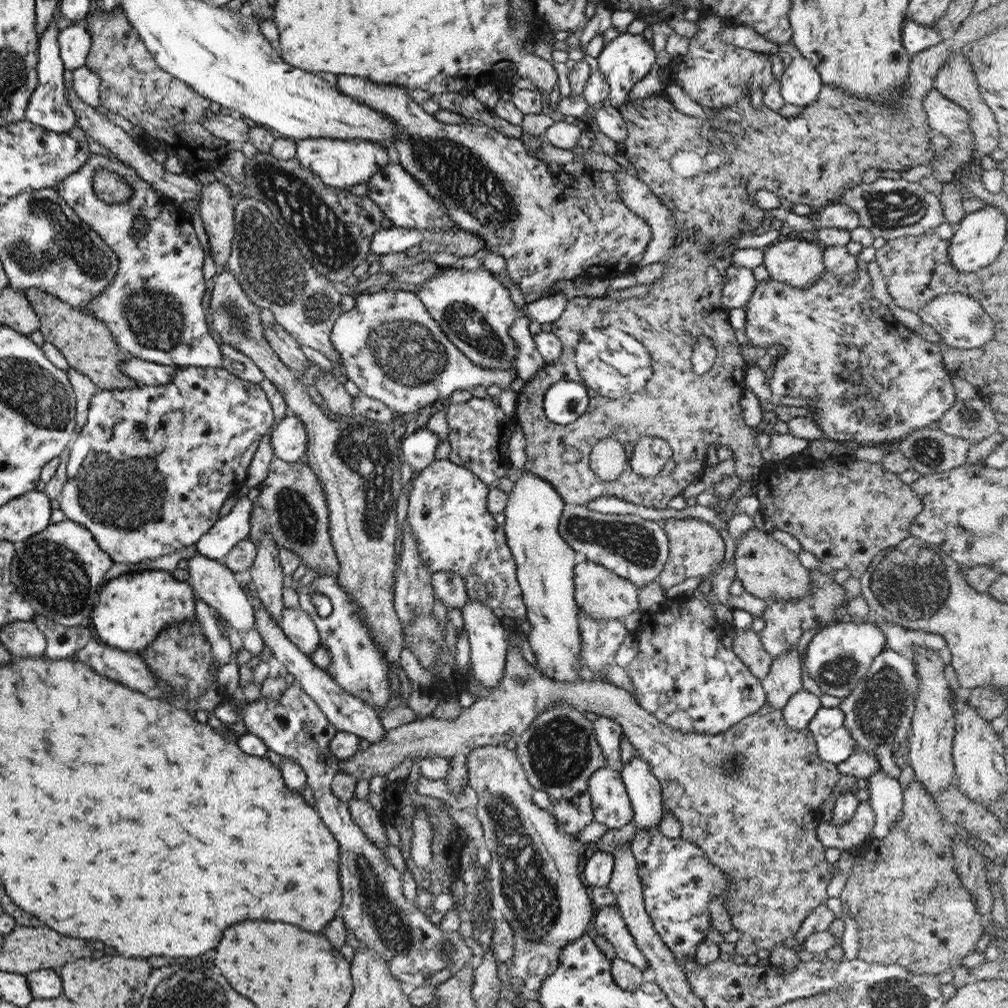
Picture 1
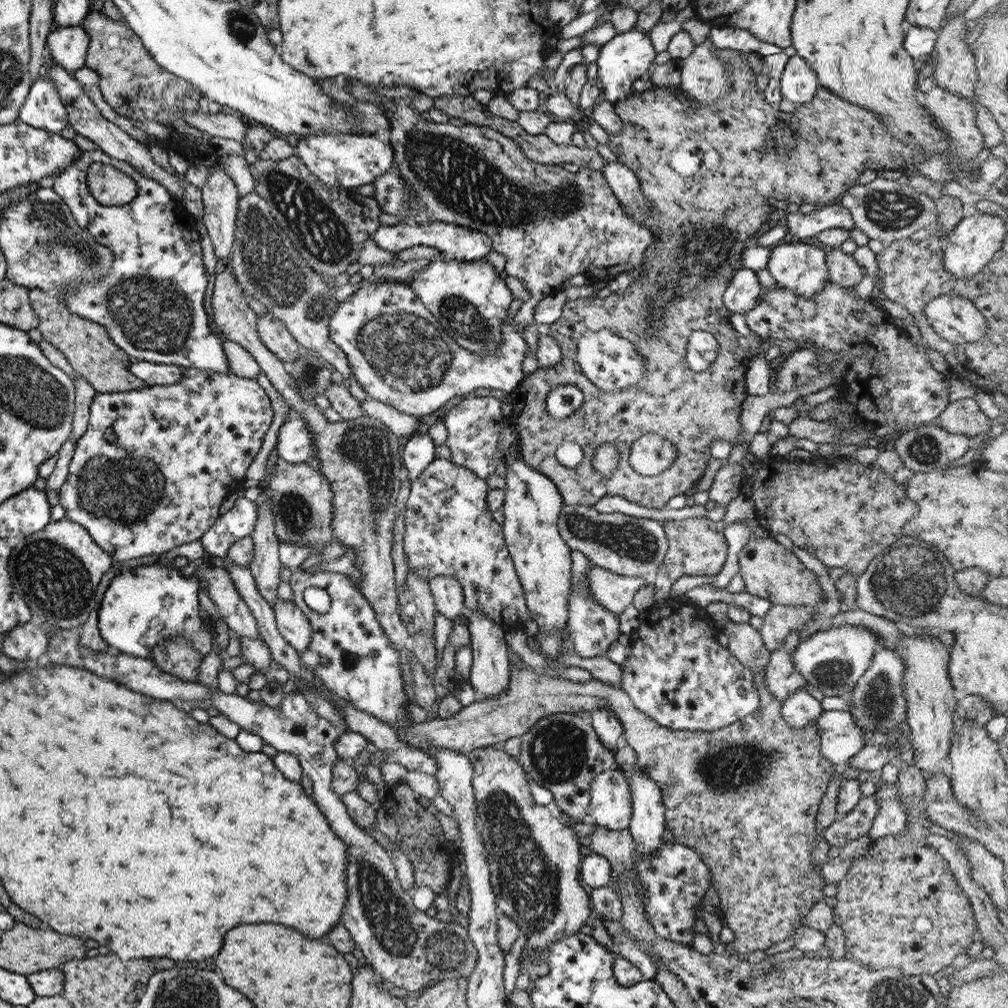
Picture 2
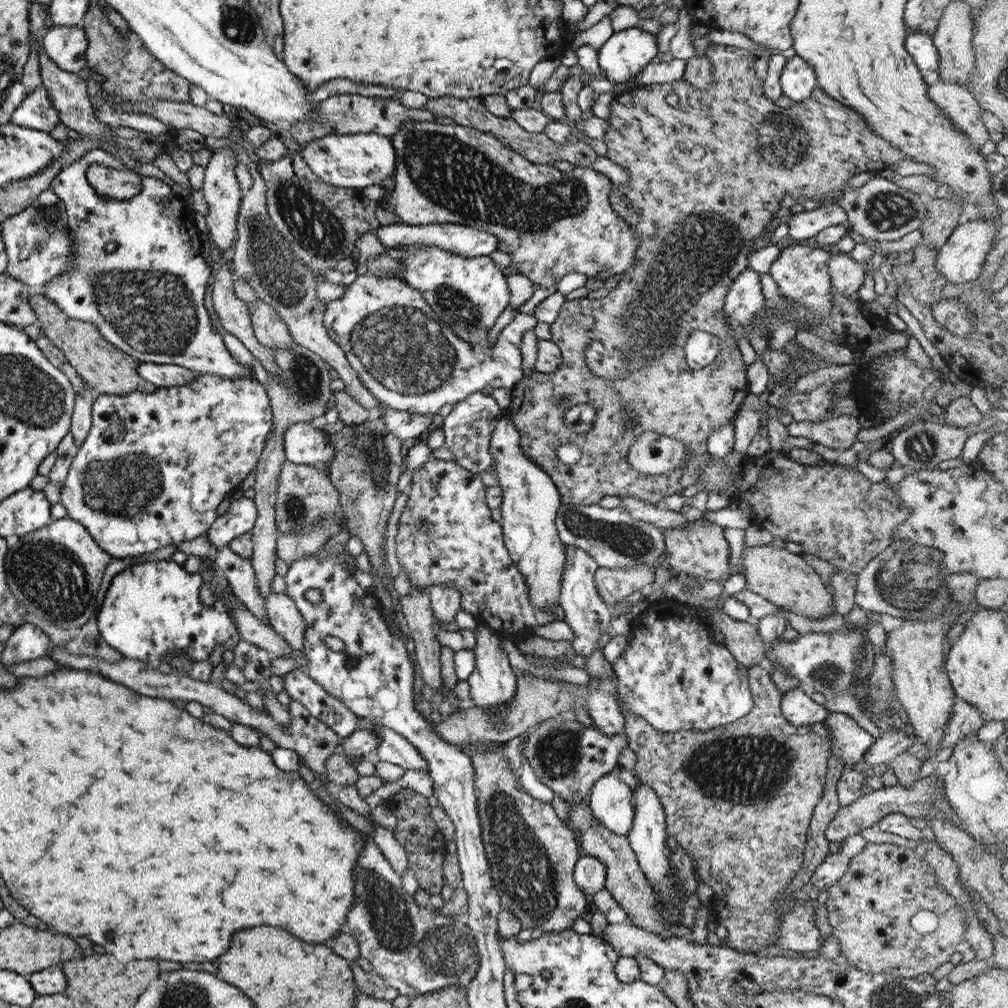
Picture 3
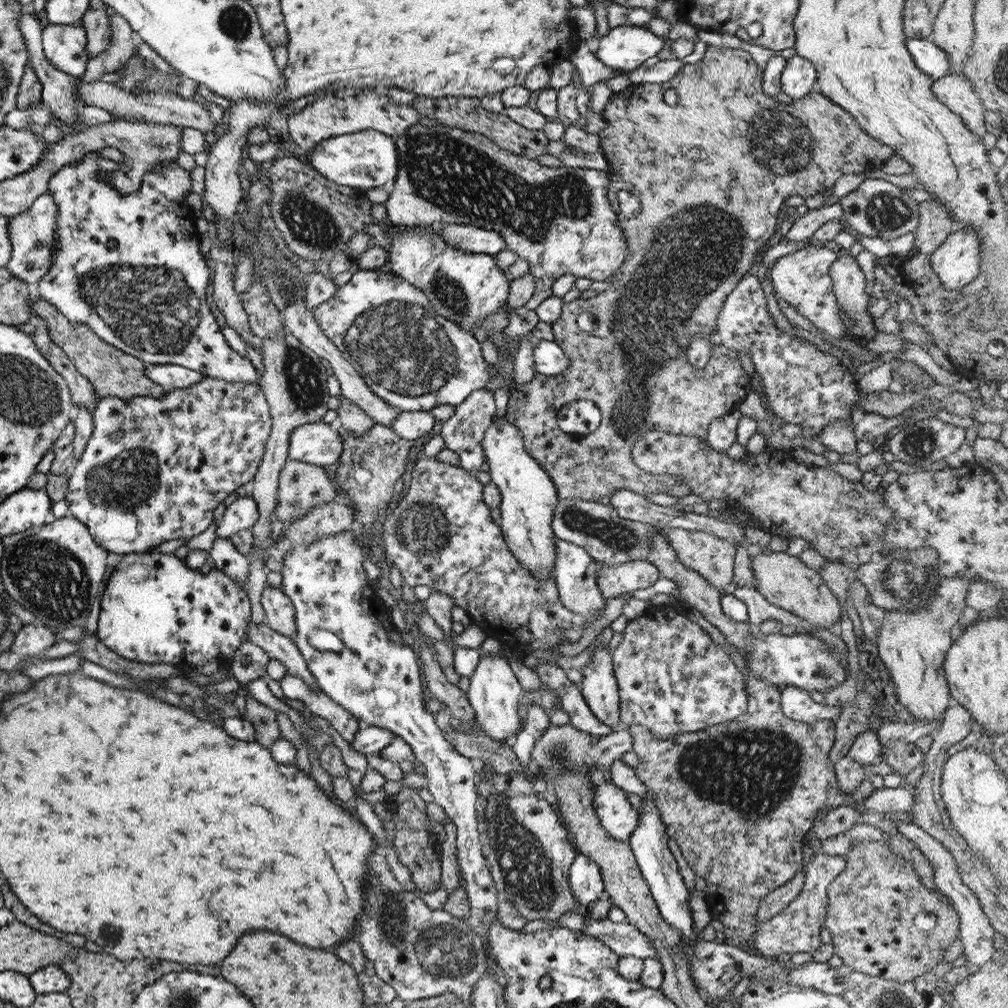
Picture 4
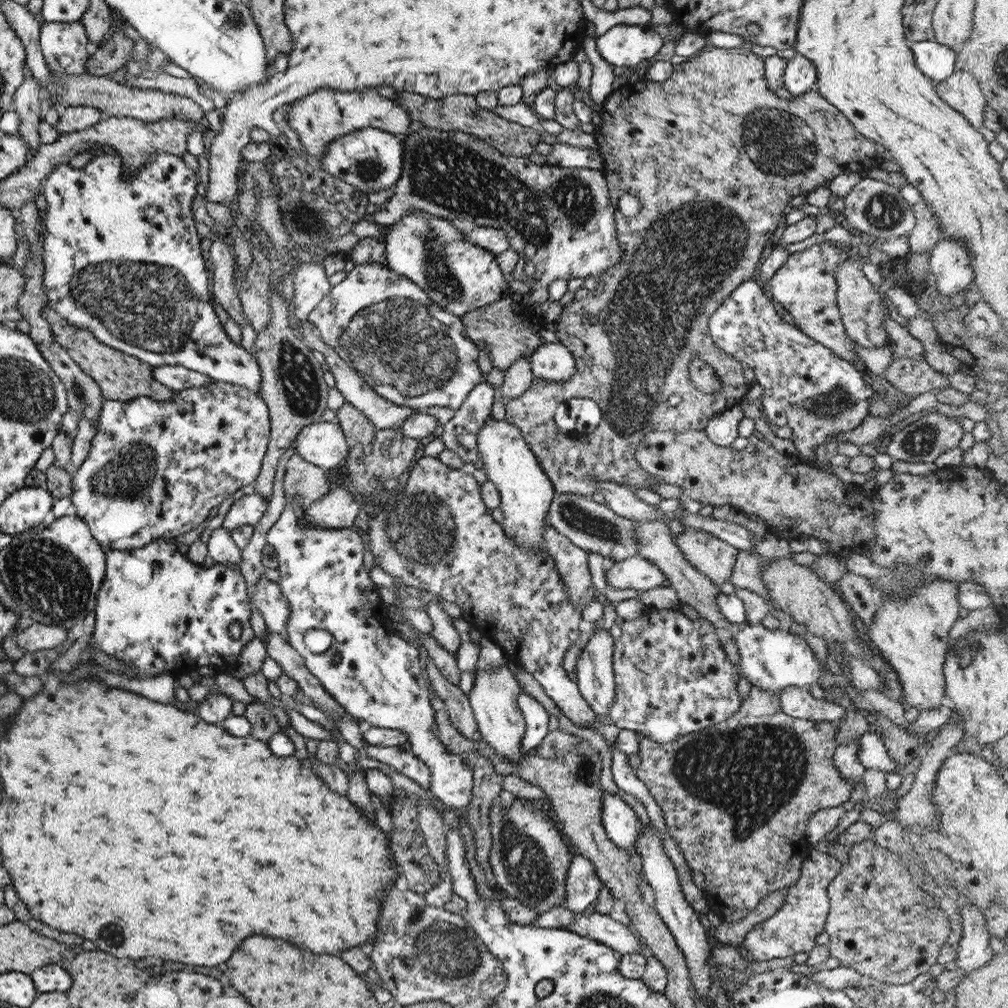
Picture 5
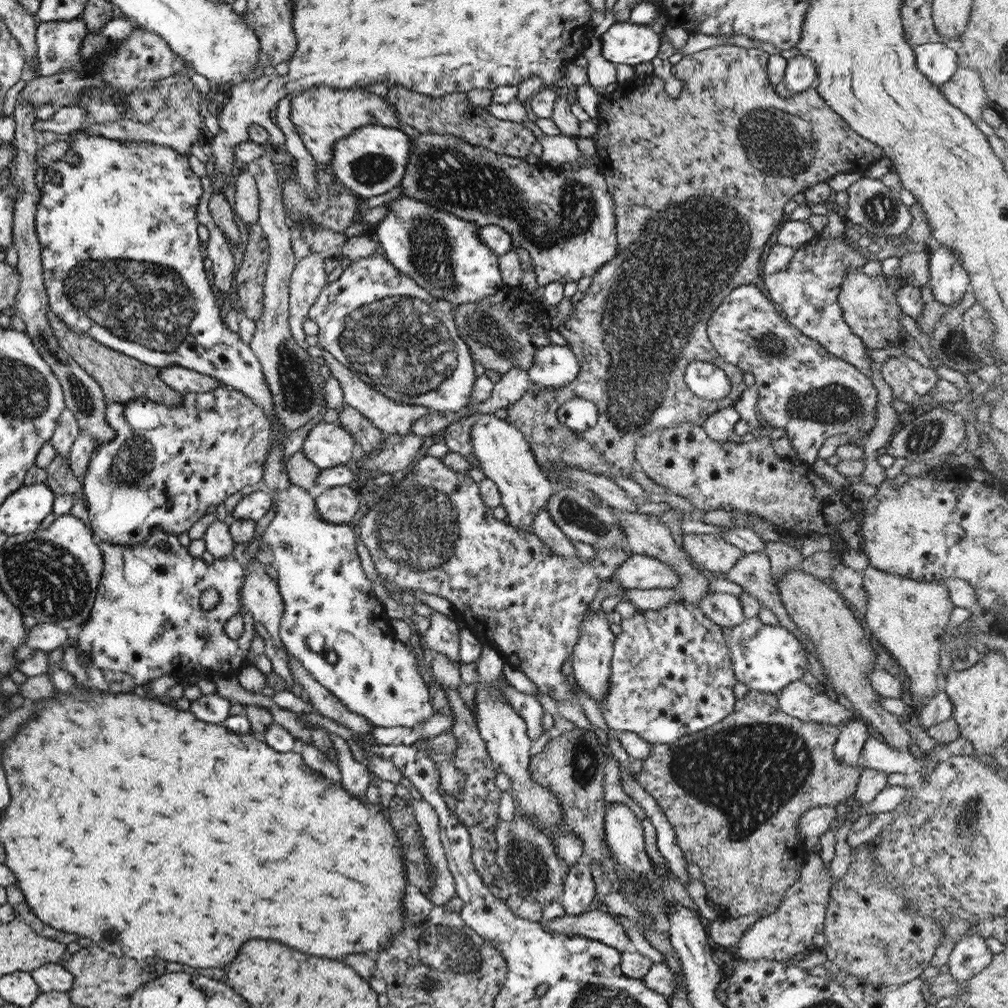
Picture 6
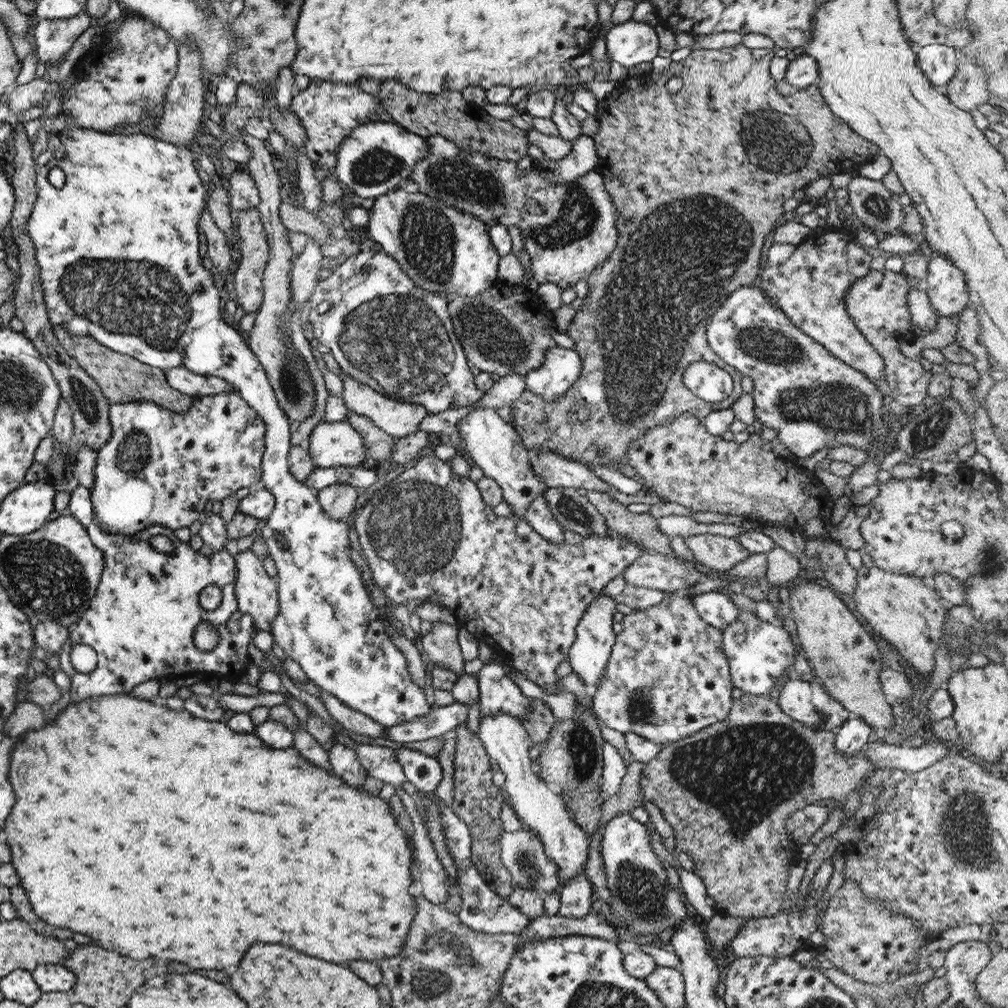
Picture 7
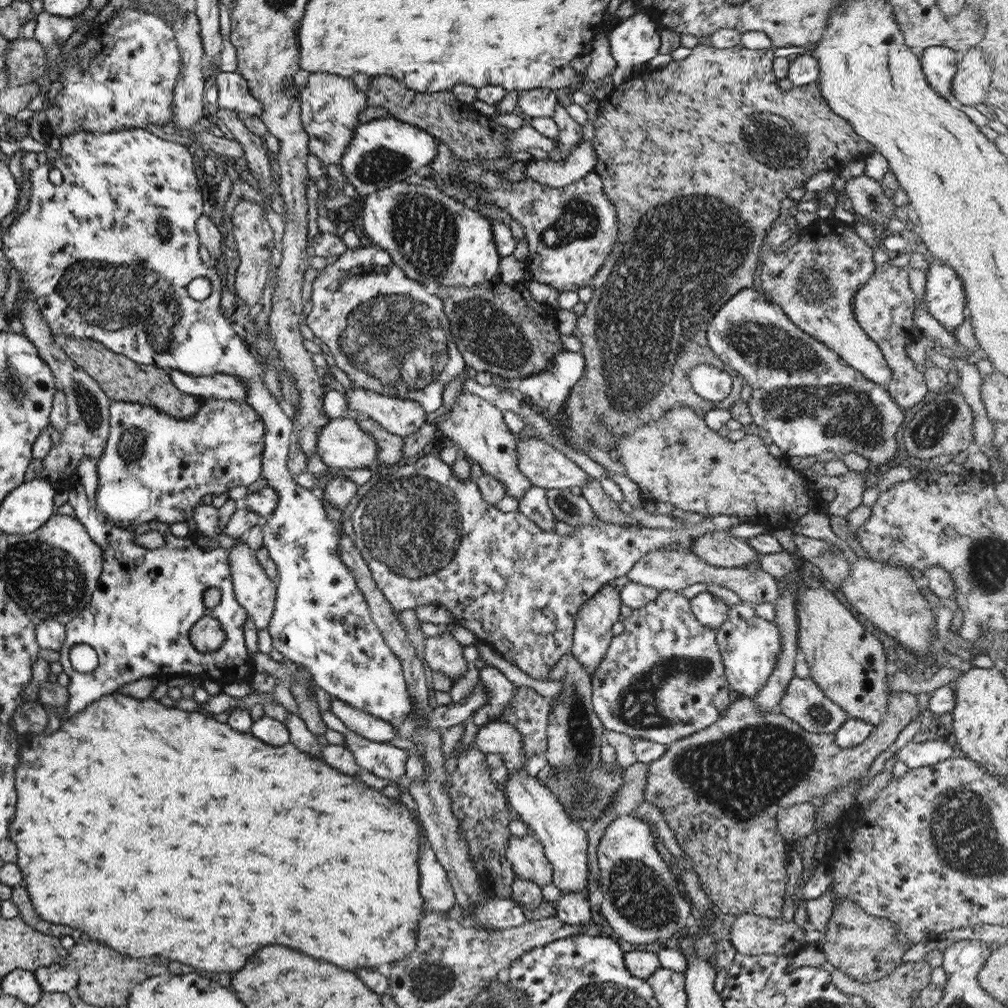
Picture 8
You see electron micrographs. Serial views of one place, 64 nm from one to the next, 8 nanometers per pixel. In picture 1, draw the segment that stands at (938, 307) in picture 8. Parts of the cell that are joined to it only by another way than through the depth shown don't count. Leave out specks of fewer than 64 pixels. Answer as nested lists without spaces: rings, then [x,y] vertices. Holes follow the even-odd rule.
[[[987,204],[981,210],[975,210],[964,216],[959,228],[948,241],[947,258],[957,272],[971,273],[991,265],[1006,247],[1007,216],[999,208]]]

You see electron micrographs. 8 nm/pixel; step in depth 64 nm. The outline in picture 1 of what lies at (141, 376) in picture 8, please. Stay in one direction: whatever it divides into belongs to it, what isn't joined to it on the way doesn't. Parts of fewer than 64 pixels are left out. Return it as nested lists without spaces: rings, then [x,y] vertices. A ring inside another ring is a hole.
[[[46,292],[25,294],[31,308],[39,319],[38,331],[44,342],[50,342],[65,357],[68,366],[84,374],[99,390],[119,390],[138,386],[132,378],[125,376],[119,369],[125,354],[119,351],[113,336],[97,319],[71,308],[67,303]]]

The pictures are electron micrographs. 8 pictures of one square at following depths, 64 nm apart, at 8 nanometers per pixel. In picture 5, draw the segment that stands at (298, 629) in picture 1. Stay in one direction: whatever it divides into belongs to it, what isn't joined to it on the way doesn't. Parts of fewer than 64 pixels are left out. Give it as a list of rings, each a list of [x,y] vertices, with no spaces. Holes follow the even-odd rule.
[[[264,575],[255,584],[253,592],[247,592],[253,606],[261,614],[266,630],[283,633],[289,618],[290,608],[287,599],[281,594],[277,583],[265,579]]]

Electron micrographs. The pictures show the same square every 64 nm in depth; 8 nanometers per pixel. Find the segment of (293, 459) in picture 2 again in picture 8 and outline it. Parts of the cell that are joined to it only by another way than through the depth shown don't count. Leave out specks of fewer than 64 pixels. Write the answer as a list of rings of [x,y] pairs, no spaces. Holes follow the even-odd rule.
[[[353,415],[334,418],[322,426],[315,450],[329,469],[363,470],[376,460],[375,441],[359,428]]]

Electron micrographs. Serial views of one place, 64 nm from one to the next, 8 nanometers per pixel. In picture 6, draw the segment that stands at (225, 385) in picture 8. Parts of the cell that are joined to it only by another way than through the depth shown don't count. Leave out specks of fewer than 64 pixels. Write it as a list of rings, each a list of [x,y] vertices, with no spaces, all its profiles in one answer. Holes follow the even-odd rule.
[[[170,366],[160,369],[158,377],[163,384],[175,392],[187,394],[193,391],[205,392],[216,387],[219,382],[206,374],[199,374],[194,370],[182,366]]]

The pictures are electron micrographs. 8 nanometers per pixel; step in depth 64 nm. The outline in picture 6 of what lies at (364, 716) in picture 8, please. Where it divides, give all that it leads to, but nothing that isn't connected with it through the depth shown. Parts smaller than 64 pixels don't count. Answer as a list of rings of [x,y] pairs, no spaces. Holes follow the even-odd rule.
[[[277,650],[277,652],[279,654],[282,652],[285,655],[289,673],[293,676],[293,683],[303,687],[302,692],[307,694],[307,699],[319,715],[349,728],[353,733],[359,735],[371,734],[371,729],[375,726],[372,726],[361,715],[350,712],[345,706],[341,705],[331,693],[322,688],[311,678],[311,675],[303,670],[300,662],[293,655],[287,654],[285,650]]]

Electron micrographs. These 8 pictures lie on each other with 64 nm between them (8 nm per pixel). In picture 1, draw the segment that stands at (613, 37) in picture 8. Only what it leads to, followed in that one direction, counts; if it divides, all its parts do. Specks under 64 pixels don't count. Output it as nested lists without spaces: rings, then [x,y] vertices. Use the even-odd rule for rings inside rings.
[[[620,33],[613,40],[607,42],[598,54],[596,61],[601,76],[609,85],[608,103],[616,108],[626,102],[628,100],[627,93],[632,89],[633,84],[650,71],[654,60],[655,52],[641,34]]]

